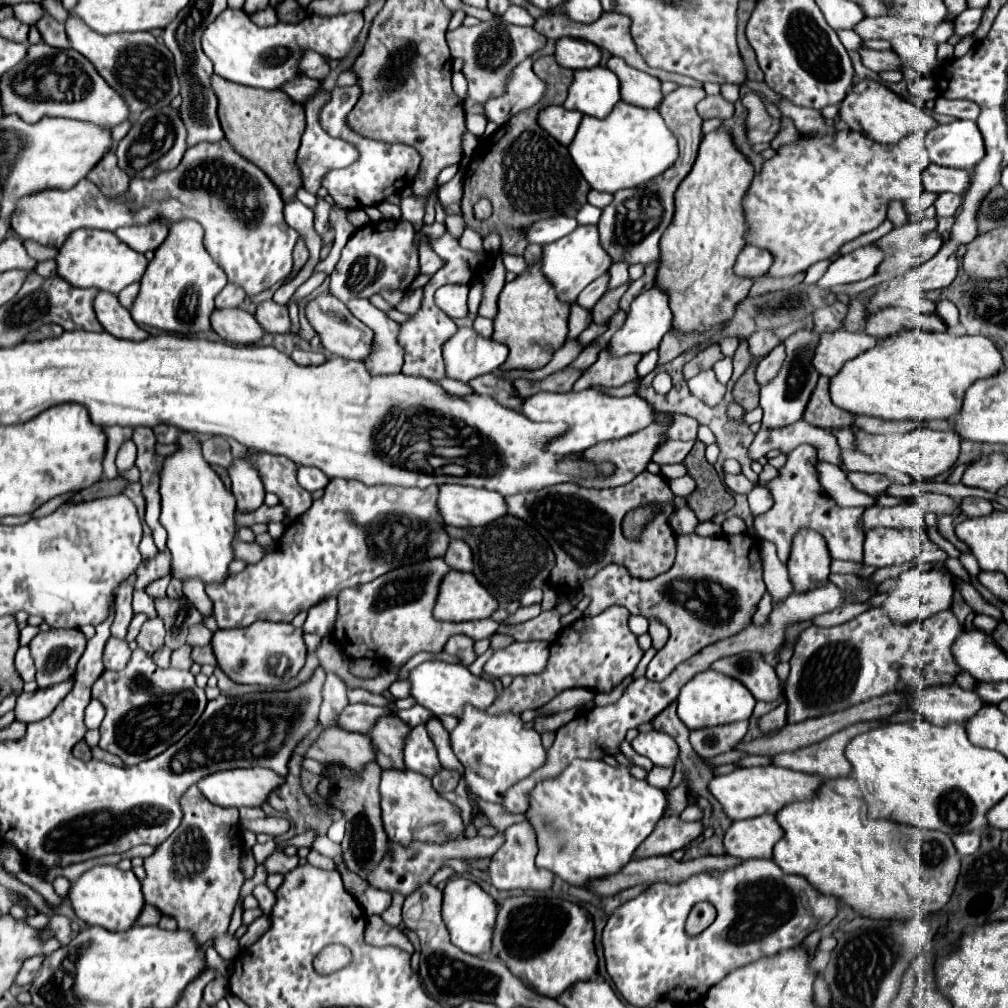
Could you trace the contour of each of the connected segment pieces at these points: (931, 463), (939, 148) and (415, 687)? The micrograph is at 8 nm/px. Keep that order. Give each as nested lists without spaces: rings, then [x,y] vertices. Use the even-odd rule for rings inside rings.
[[[917,428],[907,434],[889,434],[885,438],[885,448],[879,458],[889,468],[909,474],[917,482],[929,482],[929,480],[937,478],[939,474],[947,472],[957,462],[959,452],[961,452],[961,436],[957,436],[955,432]]]
[[[971,120],[937,124],[927,132],[925,148],[933,164],[965,170],[971,170],[985,154],[983,136]]]
[[[441,660],[423,662],[415,670],[411,670],[409,680],[411,680],[411,694],[417,700],[417,704],[431,710],[435,716],[449,714],[449,716],[461,718],[465,704],[487,710],[497,698],[495,684],[491,680],[487,680],[483,676],[473,676],[469,672],[469,668],[465,668],[461,664],[447,664],[447,662],[441,662]]]

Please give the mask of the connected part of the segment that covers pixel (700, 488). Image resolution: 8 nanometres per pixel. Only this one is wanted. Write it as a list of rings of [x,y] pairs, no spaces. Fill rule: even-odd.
[[[695,442],[693,450],[689,452],[689,456],[683,460],[689,476],[695,478],[697,488],[691,496],[687,498],[675,498],[675,506],[689,506],[699,522],[711,520],[715,514],[727,512],[733,508],[735,500],[731,494],[727,494],[727,488],[721,480],[721,476],[717,474],[717,470],[705,460],[705,444],[703,442]]]

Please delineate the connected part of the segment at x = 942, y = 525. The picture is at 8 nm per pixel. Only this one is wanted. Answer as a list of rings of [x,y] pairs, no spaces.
[[[939,516],[939,532],[941,532],[941,536],[945,536],[955,548],[959,548],[959,550],[963,550],[963,552],[969,552],[969,550],[965,550],[965,546],[961,544],[961,540],[957,540],[957,536],[955,536],[955,532],[953,532],[953,518],[951,518],[951,516]]]

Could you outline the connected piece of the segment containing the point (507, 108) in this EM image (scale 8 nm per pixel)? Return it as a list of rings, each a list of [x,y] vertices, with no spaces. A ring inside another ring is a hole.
[[[529,58],[515,68],[505,96],[485,102],[485,114],[498,126],[503,126],[511,116],[533,106],[543,96],[545,82],[533,74],[531,64],[533,60]]]

